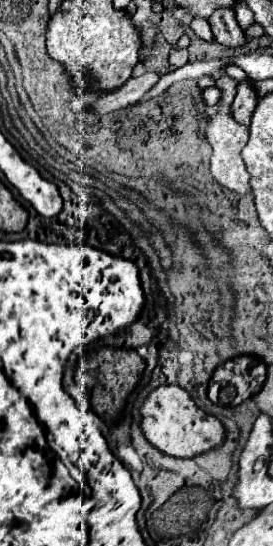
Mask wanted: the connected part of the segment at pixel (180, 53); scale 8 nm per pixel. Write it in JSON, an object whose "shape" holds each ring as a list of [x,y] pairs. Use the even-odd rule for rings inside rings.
{"shape":[[[172,47],[169,55],[169,63],[172,70],[182,67],[187,62],[188,62],[188,50],[176,49]]]}

